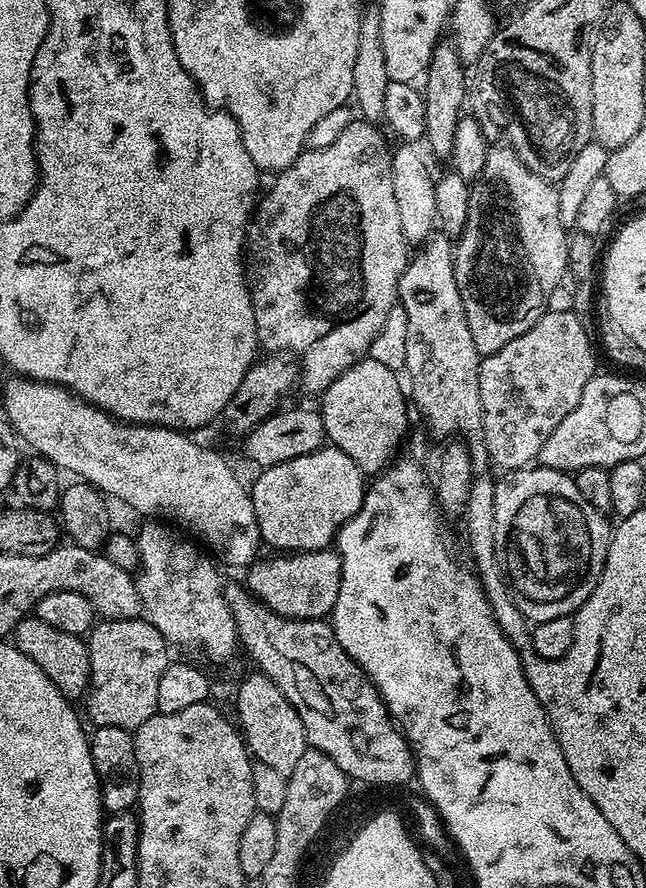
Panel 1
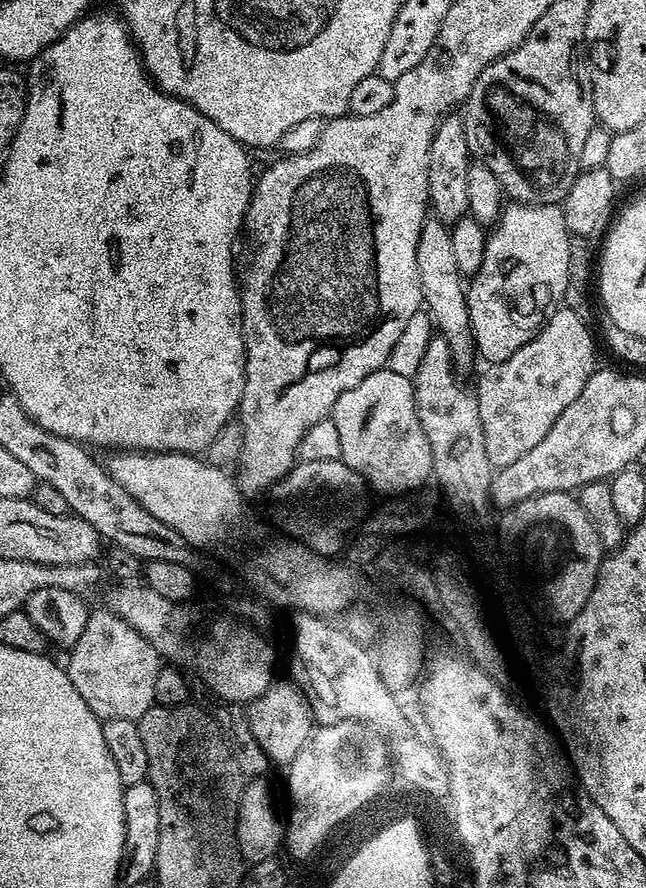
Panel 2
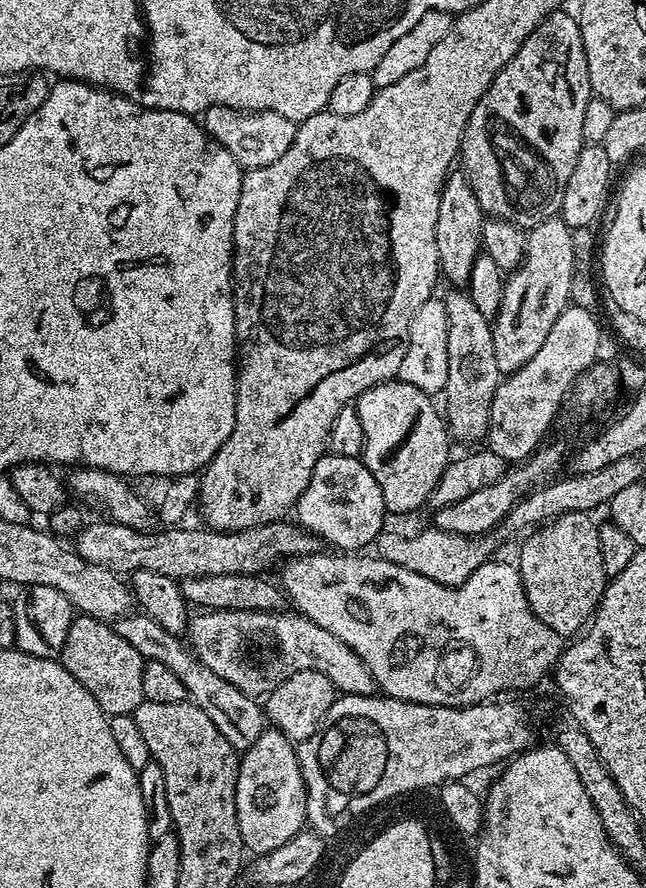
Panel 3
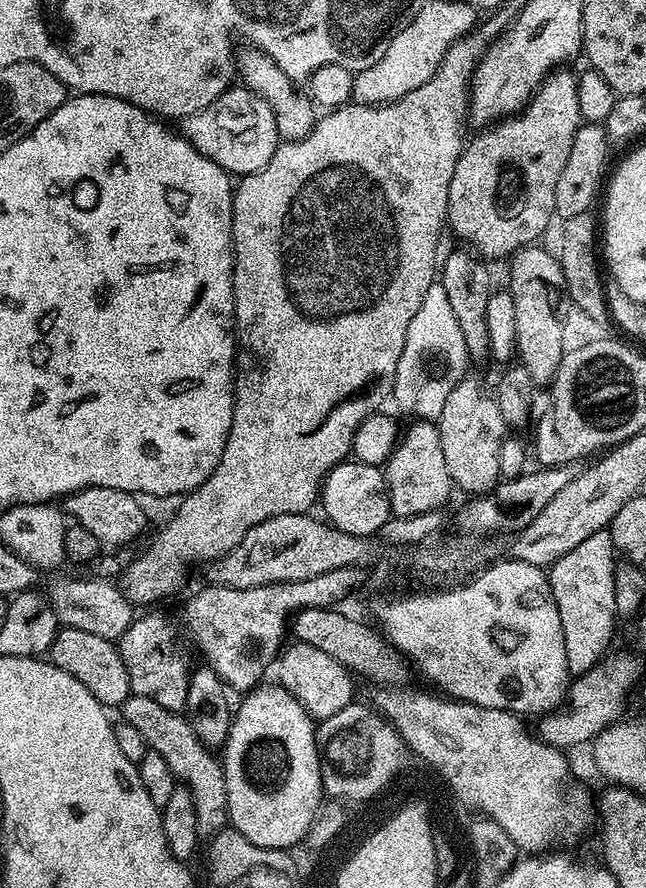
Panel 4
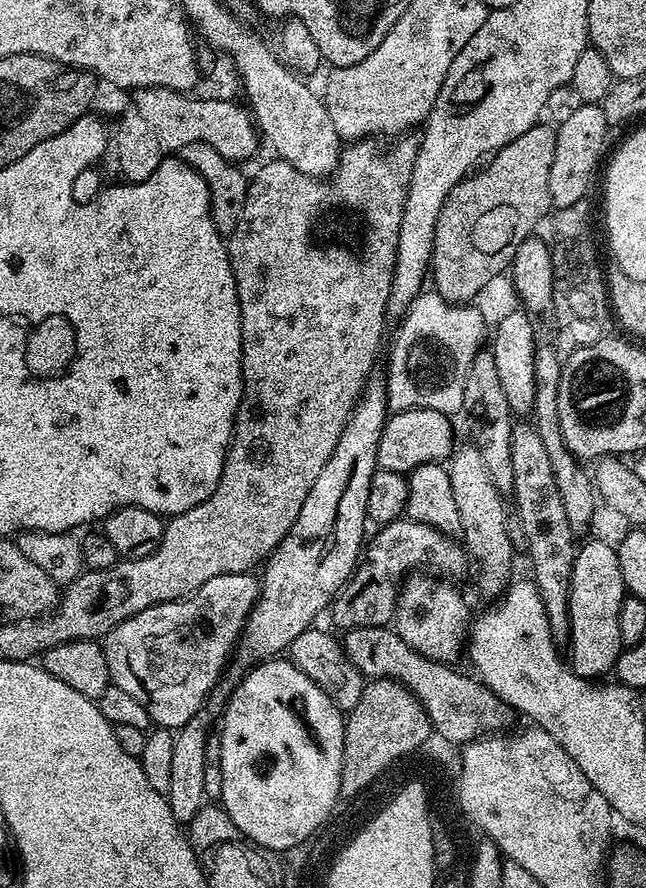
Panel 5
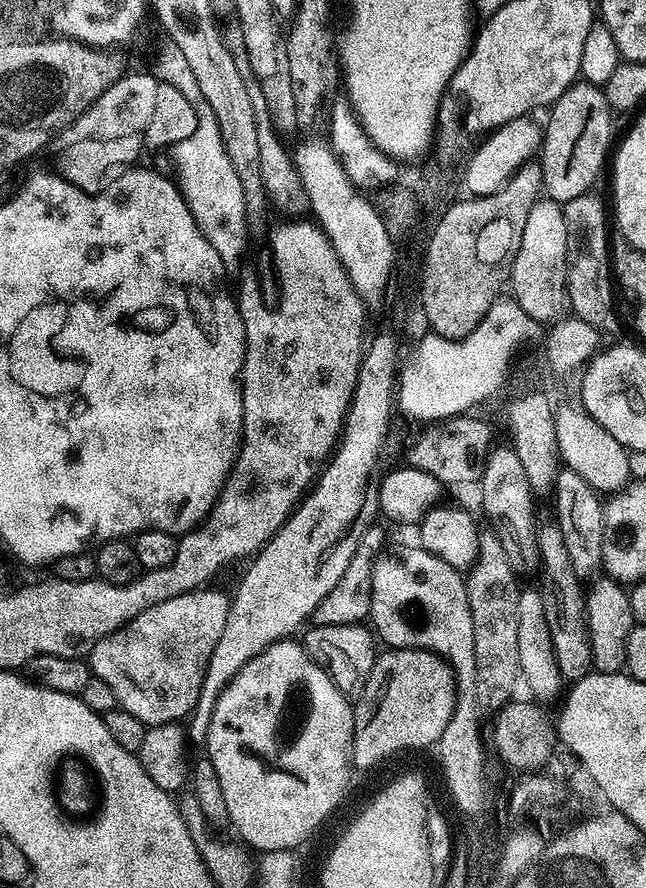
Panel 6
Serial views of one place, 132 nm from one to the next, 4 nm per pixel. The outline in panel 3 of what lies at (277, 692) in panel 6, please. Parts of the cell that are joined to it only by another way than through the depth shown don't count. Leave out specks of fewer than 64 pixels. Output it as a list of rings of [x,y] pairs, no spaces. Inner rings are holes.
[[[265,730],[248,748],[243,749],[236,770],[236,813],[238,814],[238,830],[242,834],[242,842],[249,853],[273,852],[282,846],[282,842],[290,842],[294,834],[298,834],[306,824],[306,786],[302,778],[300,763],[296,757],[297,745],[288,740],[280,732]]]

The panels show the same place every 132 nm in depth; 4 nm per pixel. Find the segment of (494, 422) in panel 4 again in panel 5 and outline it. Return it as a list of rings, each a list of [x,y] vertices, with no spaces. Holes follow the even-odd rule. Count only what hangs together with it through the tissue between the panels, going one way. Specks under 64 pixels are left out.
[[[475,446],[457,447],[447,461],[448,477],[450,487],[454,489],[454,502],[458,502],[458,514],[460,515],[460,532],[464,536],[463,543],[466,545],[466,552],[469,557],[476,559],[476,568],[480,573],[476,576],[476,588],[485,596],[489,602],[495,601],[504,595],[512,573],[512,540],[508,537],[508,512],[504,509],[505,497],[496,489],[490,478],[490,470],[486,470],[486,462],[482,460],[482,454]]]

